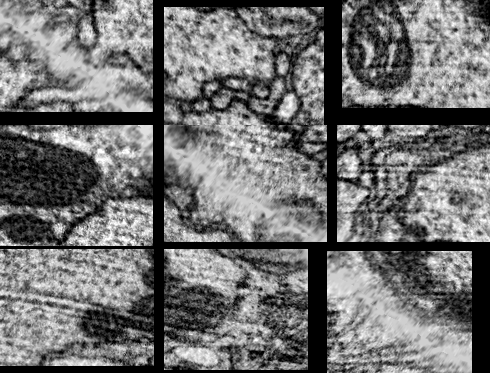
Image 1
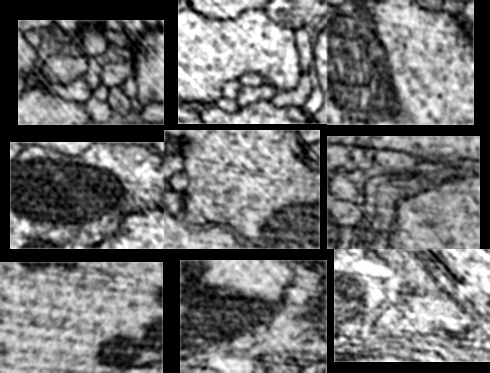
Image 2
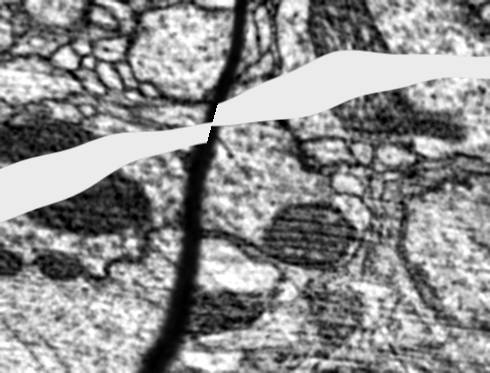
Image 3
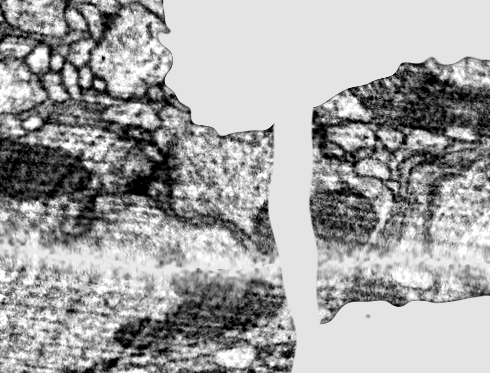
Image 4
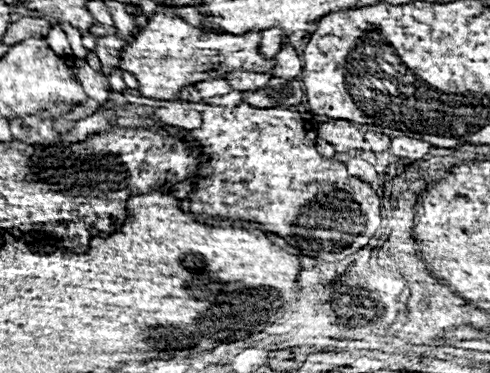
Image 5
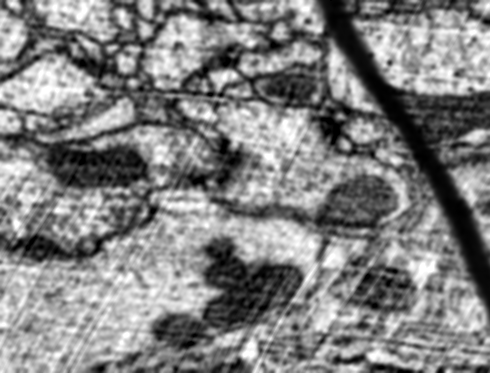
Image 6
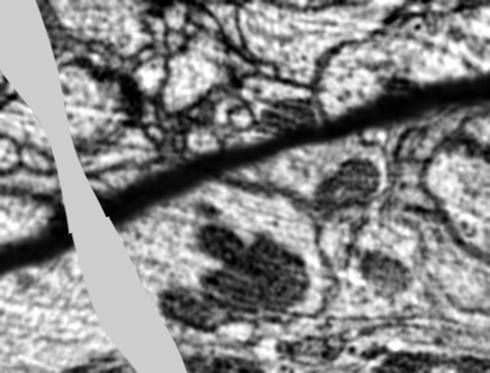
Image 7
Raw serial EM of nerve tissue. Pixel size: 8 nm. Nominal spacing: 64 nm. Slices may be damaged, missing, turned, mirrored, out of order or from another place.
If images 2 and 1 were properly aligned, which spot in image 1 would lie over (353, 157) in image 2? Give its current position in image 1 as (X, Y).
(365, 129)

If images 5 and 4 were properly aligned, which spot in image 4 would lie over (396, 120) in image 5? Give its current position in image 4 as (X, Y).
(412, 116)

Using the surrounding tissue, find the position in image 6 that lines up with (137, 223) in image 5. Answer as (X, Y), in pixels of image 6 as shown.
(159, 219)

